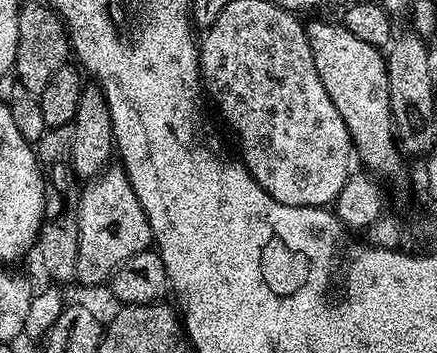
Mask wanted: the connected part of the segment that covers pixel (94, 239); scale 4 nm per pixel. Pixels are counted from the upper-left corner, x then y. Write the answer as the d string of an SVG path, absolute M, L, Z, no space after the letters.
M109 165L107 170L95 178L83 183L84 191L80 194L80 206L75 207L78 216L78 260L75 261L75 281L86 286L96 286L111 277L127 258L153 245L152 229L146 220L146 212L134 194L134 188L128 174L119 165Z

